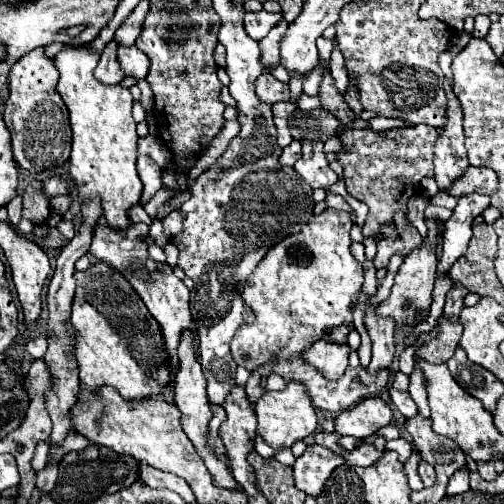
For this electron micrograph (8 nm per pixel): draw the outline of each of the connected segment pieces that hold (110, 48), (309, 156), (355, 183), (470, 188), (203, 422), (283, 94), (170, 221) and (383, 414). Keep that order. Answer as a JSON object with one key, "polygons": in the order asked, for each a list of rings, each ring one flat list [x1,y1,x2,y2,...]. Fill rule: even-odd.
{"polygons":[[[113,38,113,40,105,46,105,50,103,50,103,54,101,54,101,60,99,60,99,66,97,66,97,70,95,70,95,76,97,76,97,80,101,80,103,84,119,84,119,82,125,78,125,72,121,70,119,62,117,62,117,48,119,48,119,44,117,44,117,40]],[[305,142,303,156,297,160,295,170,313,186,313,188,329,188,339,176,329,168,329,162,323,152,323,142]],[[407,126,385,132,365,128,365,130,345,130,339,134,345,150,337,154,337,160,345,168,347,192,369,206,363,236,379,238,377,254,373,260,377,268,387,266,389,258,395,252,409,254,413,248,421,246,419,232,407,220,407,200,415,196,419,190,421,182,419,170,433,170,433,144,437,136,439,130,429,126]],[[469,166,461,174,461,178,457,178,445,192,459,198,459,196,471,194,471,192,491,196,495,190,497,190,495,172,489,172,489,168,473,168,473,166]],[[183,332,181,344,179,344,179,372,175,374,175,404,181,410,181,426,183,426,183,432,193,442,197,454,203,458,207,470,213,476,213,484,217,484,217,488,227,488,227,490,241,488,235,482,235,478,231,476,229,466,207,444,207,430,209,430,209,420,213,418,213,412,211,412,211,402,207,398,207,380,205,380,205,376,201,372,199,358,197,358,197,354,193,350,193,334,191,332]],[[263,74,257,78,257,96,267,104,287,102,291,98,289,86,285,82,279,82,273,74]],[[173,210,165,220,163,220,163,230,167,238,173,238,181,230,181,214,179,210]],[[363,398,335,418,335,432,341,436,369,438,393,422,393,412,383,398]]]}

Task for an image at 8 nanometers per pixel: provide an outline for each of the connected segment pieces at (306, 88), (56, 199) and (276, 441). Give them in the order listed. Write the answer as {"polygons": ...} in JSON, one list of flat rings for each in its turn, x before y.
{"polygons":[[[317,66,303,82,303,92,309,94,309,96,317,96,319,92,319,82,321,82,321,68]],[[53,196,51,200,51,209,53,212,59,213,61,216,63,216,63,214,69,210,71,202,73,202,73,200,71,200,71,196]],[[289,382,285,390,281,392,265,392,257,402,255,402,255,412,257,412,257,434,269,444,275,452,283,448,291,448,297,440,307,438,309,434,315,432,317,428,317,414,315,408,307,396,307,388,299,382]]]}

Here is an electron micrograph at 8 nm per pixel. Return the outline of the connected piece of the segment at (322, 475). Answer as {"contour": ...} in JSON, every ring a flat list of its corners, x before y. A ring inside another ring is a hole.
{"contour":[[319,444,307,446,305,454,297,458,293,466,293,476,295,476,295,486,303,490,305,494,317,498,321,494,321,488,325,480,331,476,331,472,345,464,345,458,329,448,323,448]]}

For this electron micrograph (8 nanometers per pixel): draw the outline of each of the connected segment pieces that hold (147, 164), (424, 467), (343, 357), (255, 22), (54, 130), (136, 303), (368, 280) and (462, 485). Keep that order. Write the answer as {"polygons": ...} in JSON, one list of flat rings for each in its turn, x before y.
{"polygons":[[[139,156,137,158,137,172,139,172,139,178,143,182,143,194,141,194,139,204,147,204,155,196,155,192,163,186,161,166,155,164,149,156]],[[419,462,419,476,421,476,423,484,429,488,429,486,433,486,433,482,435,482,435,468,433,468,431,464]],[[319,340,317,344,307,350,305,360,313,366,317,366,329,380,337,380,343,376,347,368,347,356,349,356,349,346,347,344,333,344,327,340]],[[247,12,245,14,245,32,253,38,253,40,261,40,267,36,267,32,283,18,283,13,265,12]],[[43,48,29,52,13,66,9,98,3,104,3,120,11,132,15,162,31,174,57,168,65,164,71,154,69,114,55,84,57,68,53,68,53,60,43,54]],[[93,262,85,272,75,272,77,292,73,298,71,324,77,336,77,364,81,384,87,388,113,386,127,398,159,396,163,384,171,380,165,368,165,346,159,324,133,292,131,284,107,262]],[[365,260,363,262,363,270,365,270,365,282,363,282,363,294,367,296,367,298,373,298,375,294,377,294,377,286,379,286,379,282,377,282,377,276,375,276,375,272,377,272,377,268,373,266,373,262,371,260]],[[461,470,455,472,447,484,447,498,457,496,457,494,465,494,469,490,469,470]]]}

